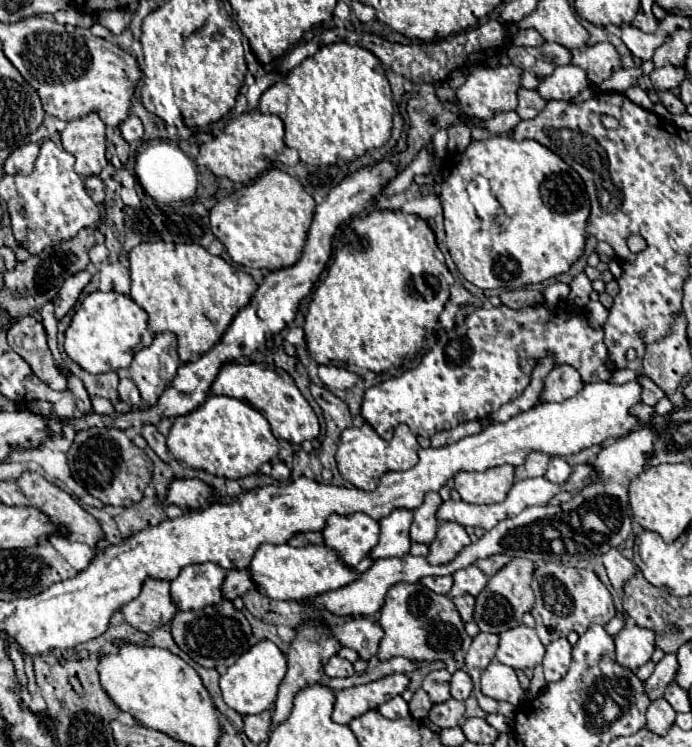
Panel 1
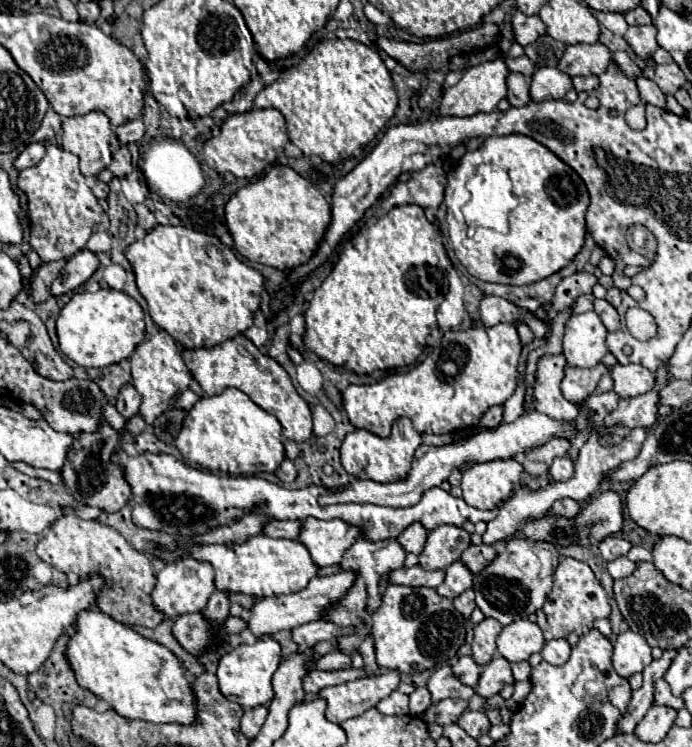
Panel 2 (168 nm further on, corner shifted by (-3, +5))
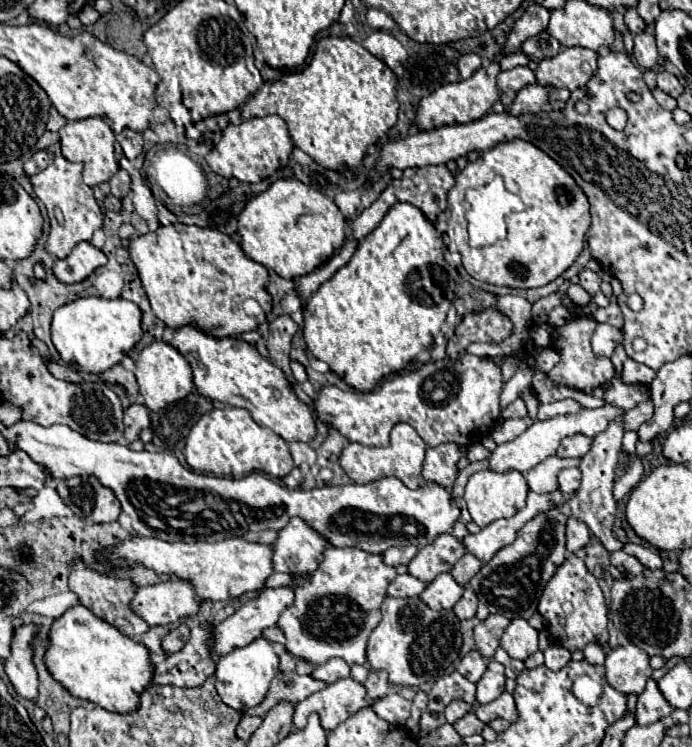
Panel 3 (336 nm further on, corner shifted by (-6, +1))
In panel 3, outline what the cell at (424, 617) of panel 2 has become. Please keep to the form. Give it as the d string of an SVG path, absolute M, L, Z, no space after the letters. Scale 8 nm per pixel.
M387 596L381 608L381 622L371 632L367 644L367 660L373 670L385 670L391 684L419 686L439 678L457 658L461 650L461 622L451 610L431 610L421 598Z

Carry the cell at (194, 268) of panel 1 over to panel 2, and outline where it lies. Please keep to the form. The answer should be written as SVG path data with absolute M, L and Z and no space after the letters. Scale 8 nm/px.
M156 226L144 238L124 250L134 268L140 294L146 298L154 324L166 330L184 348L210 348L242 334L254 324L255 314L264 298L264 276L238 260L238 256L216 236L196 232L184 226Z

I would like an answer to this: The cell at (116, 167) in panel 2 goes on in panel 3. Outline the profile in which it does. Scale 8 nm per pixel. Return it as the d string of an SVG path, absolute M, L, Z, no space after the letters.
M119 168L119 170L109 181L110 193L119 199L124 198L130 191L130 182L131 179L128 172Z

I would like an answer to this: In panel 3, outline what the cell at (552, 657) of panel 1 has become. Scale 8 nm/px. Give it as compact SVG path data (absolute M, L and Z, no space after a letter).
M551 644L545 650L545 666L551 670L561 670L571 660L571 652L559 644Z

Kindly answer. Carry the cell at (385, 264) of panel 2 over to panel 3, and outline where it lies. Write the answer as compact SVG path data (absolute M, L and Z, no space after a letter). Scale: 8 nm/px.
M395 204L383 222L359 242L353 258L307 300L303 310L303 338L307 350L327 362L337 376L357 390L371 390L381 378L403 370L433 342L433 336L441 330L447 310L451 308L451 302L433 280L433 272L445 272L441 266L447 266L443 246L443 236L419 208L413 204Z

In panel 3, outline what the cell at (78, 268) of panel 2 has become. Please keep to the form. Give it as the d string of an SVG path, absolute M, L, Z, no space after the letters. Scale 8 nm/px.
M79 242L65 260L55 260L53 274L63 284L75 284L89 278L97 268L105 266L105 254L89 242Z

